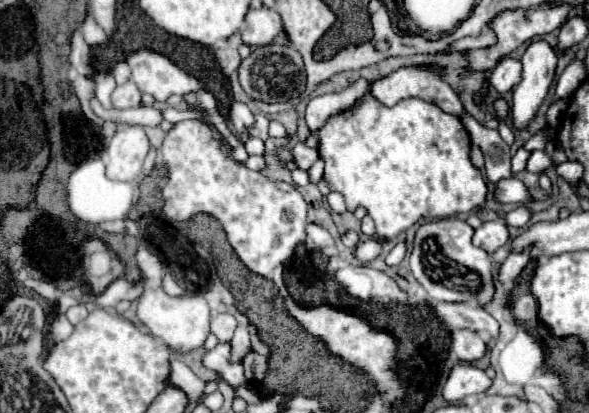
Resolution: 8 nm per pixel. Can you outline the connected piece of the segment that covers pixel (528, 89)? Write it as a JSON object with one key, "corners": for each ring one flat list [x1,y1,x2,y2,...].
{"corners":[[535,40,523,52,521,64,521,82,513,88,511,104,511,118,517,128,529,124,547,96,557,68,557,52,547,40]]}

